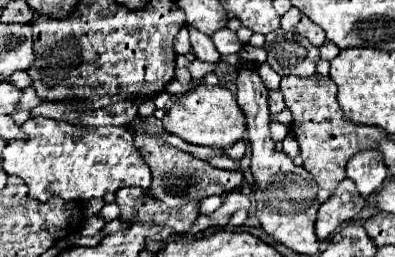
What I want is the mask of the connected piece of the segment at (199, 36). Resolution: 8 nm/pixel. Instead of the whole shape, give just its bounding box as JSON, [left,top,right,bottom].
[186,24,220,62]

